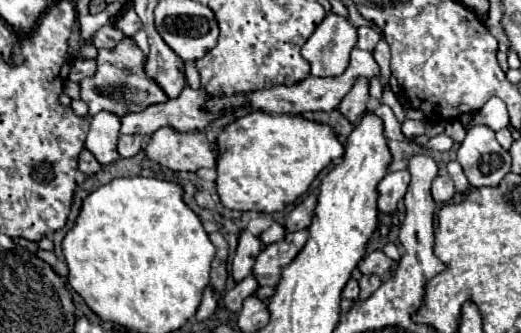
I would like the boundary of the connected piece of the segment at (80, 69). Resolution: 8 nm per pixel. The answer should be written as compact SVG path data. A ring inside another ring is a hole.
M75 60L73 68L71 68L71 74L69 74L69 80L81 82L83 78L93 76L95 70L97 70L97 60Z

